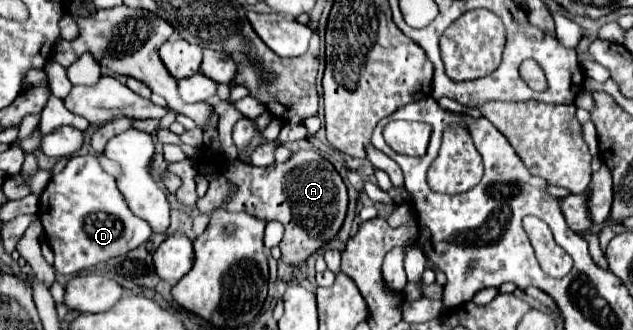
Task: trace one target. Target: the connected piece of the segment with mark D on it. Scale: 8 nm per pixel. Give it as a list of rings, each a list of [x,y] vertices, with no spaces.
[[[92,154],[74,156],[60,174],[52,176],[40,196],[38,216],[46,242],[54,252],[54,268],[58,274],[78,274],[114,256],[128,254],[152,234],[152,228],[130,212],[124,196],[116,188],[114,176],[104,172]]]

